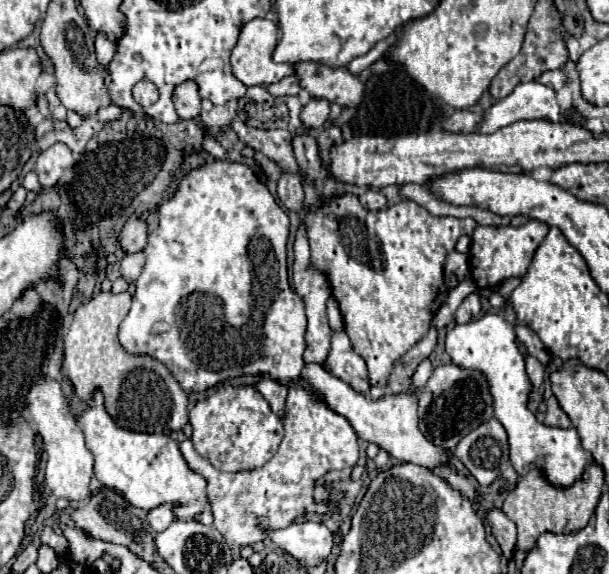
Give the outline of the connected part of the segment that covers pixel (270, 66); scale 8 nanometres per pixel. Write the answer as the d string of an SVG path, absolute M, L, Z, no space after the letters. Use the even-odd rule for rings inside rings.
M254 18L254 20L242 24L238 42L232 48L232 56L230 56L232 74L246 86L272 84L276 80L282 80L284 76L290 76L294 72L292 64L276 64L276 62L272 62L272 50L276 48L276 42L278 42L278 26L276 26L276 22L272 22L268 18Z

